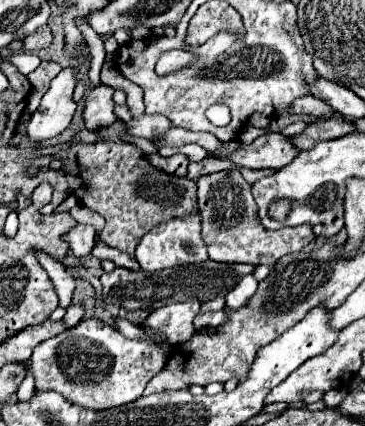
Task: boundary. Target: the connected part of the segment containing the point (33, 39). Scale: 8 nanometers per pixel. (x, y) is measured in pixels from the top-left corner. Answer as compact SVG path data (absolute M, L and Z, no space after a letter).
M49 25L39 27L33 35L25 37L25 49L27 51L37 51L37 49L47 49L53 41L53 33L49 29Z

